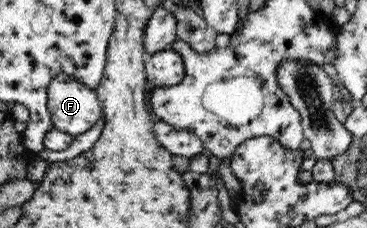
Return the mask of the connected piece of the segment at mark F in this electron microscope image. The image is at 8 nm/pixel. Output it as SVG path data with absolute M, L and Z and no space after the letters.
M67 74L56 75L50 80L47 109L53 127L71 136L86 133L103 117L95 91Z

